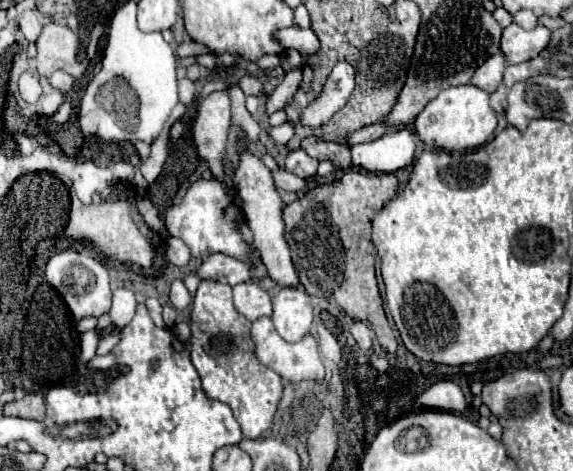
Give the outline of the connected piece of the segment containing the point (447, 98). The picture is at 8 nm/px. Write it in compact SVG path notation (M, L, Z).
M473 84L441 90L439 96L433 98L415 118L415 134L425 144L449 152L483 146L495 132L495 128L497 128L497 116L489 106L489 94Z

